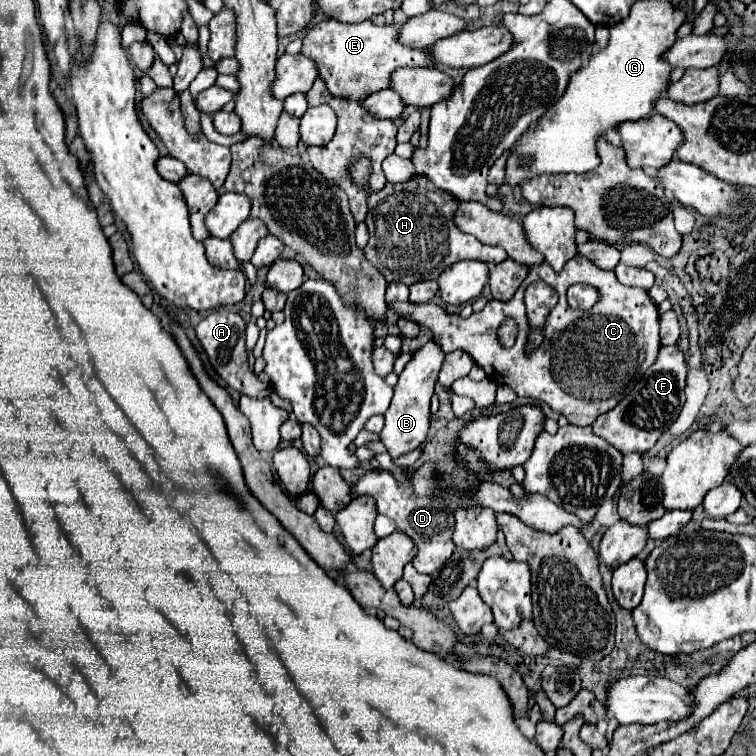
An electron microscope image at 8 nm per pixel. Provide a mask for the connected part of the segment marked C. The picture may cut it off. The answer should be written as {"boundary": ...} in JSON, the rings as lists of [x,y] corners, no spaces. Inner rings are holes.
{"boundary":[[[580,254],[568,260],[560,274],[556,274],[546,262],[532,266],[528,278],[522,282],[512,300],[490,300],[482,312],[474,312],[470,318],[448,314],[444,308],[432,302],[392,302],[390,308],[394,308],[398,316],[410,318],[430,328],[444,354],[454,350],[470,354],[470,358],[486,372],[488,380],[496,384],[508,384],[518,396],[546,402],[554,412],[564,414],[574,426],[592,426],[600,414],[610,412],[636,386],[638,370],[640,376],[644,376],[644,372],[656,362],[660,350],[658,308],[648,292],[620,284],[614,270],[602,270]],[[536,280],[544,280],[548,286],[552,286],[560,300],[542,326],[542,344],[532,350],[532,354],[524,354],[530,334],[524,290]],[[574,282],[588,282],[590,286],[598,288],[602,306],[594,306],[588,312],[572,310],[566,304],[566,290]],[[508,316],[518,322],[520,332],[516,344],[510,350],[504,350],[496,340],[496,330]]]}

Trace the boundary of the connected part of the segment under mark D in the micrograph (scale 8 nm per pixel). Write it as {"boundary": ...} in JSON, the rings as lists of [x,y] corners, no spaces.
{"boundary":[[[368,472],[358,480],[354,486],[354,492],[358,494],[370,494],[376,498],[378,512],[392,518],[400,532],[410,536],[414,544],[418,546],[418,554],[412,560],[414,568],[420,574],[434,574],[438,568],[452,556],[454,542],[452,542],[452,528],[454,528],[454,516],[444,510],[442,502],[438,498],[424,498],[416,496],[412,492],[410,482],[398,482],[390,472]]]}

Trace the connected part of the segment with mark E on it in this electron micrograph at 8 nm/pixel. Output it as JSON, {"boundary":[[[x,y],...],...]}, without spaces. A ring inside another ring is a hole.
{"boundary":[[[324,20],[316,24],[304,38],[302,54],[316,60],[320,78],[326,82],[332,96],[350,98],[356,102],[366,100],[374,92],[390,88],[390,76],[396,68],[434,66],[428,50],[406,48],[398,42],[398,26],[374,26],[368,20],[360,24],[344,24],[338,20]]]}

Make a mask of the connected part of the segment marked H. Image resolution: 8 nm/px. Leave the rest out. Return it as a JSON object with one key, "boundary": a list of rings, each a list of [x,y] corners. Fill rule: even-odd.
{"boundary":[[[414,176],[412,180],[408,180],[404,184],[386,184],[380,192],[374,192],[368,196],[366,224],[368,224],[370,240],[364,248],[364,256],[384,274],[384,278],[388,282],[402,282],[406,286],[420,282],[420,280],[436,280],[444,272],[444,268],[448,268],[450,264],[454,264],[458,260],[480,260],[486,264],[498,264],[498,262],[506,260],[508,256],[502,248],[486,246],[486,244],[478,242],[474,236],[464,234],[456,228],[454,212],[456,212],[458,204],[460,204],[460,200],[456,200],[448,192],[436,188],[426,176]]]}

